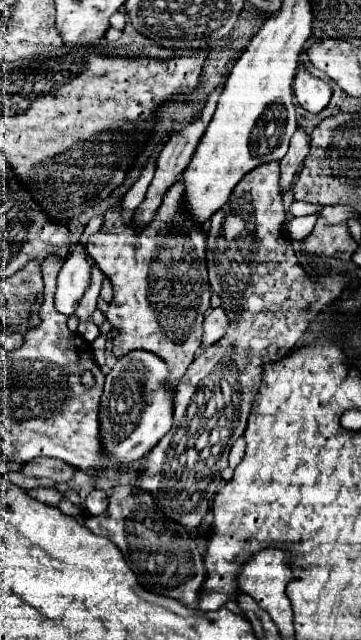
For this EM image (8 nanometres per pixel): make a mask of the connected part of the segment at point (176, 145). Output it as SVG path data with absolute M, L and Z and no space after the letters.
M216 87L216 89L208 95L208 101L204 103L202 111L200 111L192 121L184 123L182 129L180 129L178 133L174 133L174 135L170 137L170 141L164 145L164 149L162 149L162 153L160 153L160 157L158 157L158 161L156 161L156 175L154 175L150 187L148 187L146 199L140 203L136 215L134 215L138 227L144 227L146 223L150 223L150 219L154 217L156 209L158 209L160 203L162 203L162 195L166 193L166 189L168 189L168 187L178 179L178 175L188 167L188 163L190 163L190 159L192 159L192 155L194 155L194 151L196 151L196 145L198 145L200 137L204 135L204 131L206 131L206 127L208 127L208 123L210 123L210 119L212 119L212 113L214 113L214 109L216 109L218 97L220 97L220 87Z

